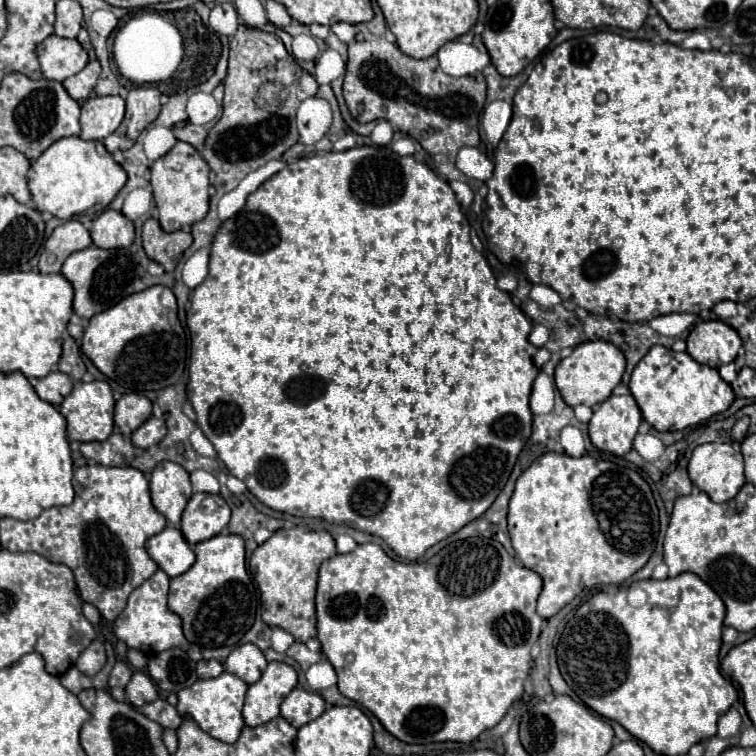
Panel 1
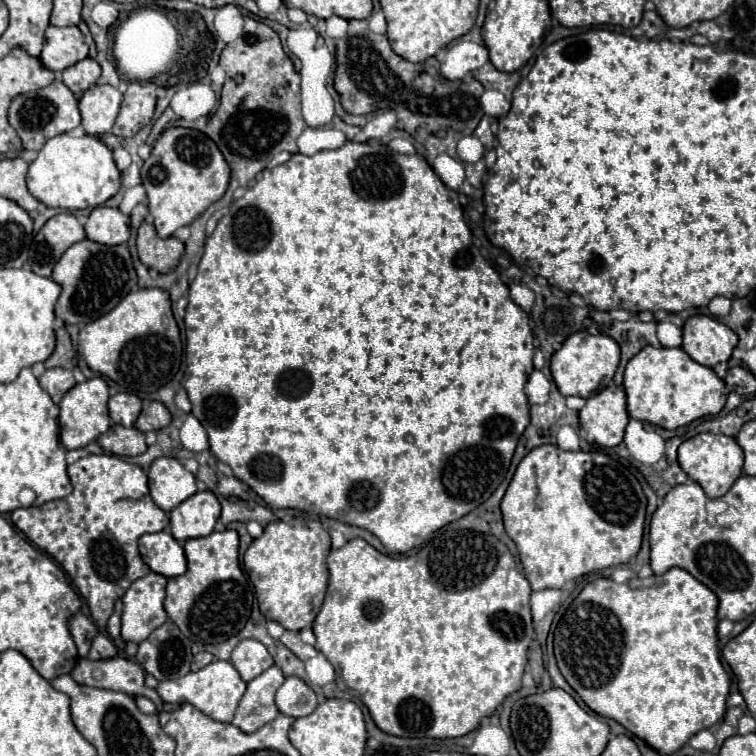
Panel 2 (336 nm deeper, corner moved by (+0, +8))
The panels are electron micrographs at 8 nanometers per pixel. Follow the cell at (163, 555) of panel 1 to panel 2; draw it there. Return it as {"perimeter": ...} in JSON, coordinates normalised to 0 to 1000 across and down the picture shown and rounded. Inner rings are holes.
{"perimeter":[[[224,702],[189,708],[184,713],[184,731],[202,758],[218,763],[237,763],[247,755],[242,724],[229,713]]]}

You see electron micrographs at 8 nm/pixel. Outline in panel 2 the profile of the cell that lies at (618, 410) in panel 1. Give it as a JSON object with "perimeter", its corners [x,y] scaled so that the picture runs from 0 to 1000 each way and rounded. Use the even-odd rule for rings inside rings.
{"perimeter":[[[806,507],[800,515],[782,522],[776,536],[766,544],[766,560],[776,586],[790,591],[819,589],[832,560],[827,517],[813,507]]]}

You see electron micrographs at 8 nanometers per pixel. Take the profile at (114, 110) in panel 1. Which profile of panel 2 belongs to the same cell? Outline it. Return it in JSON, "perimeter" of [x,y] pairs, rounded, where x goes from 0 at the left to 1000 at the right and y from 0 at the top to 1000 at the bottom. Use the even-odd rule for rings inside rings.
{"perimeter":[[[123,112],[118,115],[110,128],[104,131],[104,147],[107,147],[107,165],[115,179],[136,179],[144,176],[157,142],[160,142],[163,126],[149,112]]]}

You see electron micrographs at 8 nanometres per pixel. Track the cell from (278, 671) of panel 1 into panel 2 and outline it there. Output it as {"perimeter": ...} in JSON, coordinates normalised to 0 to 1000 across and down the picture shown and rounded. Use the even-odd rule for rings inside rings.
{"perimeter":[[[364,880],[329,901],[306,956],[321,970],[337,970],[348,959],[358,956],[369,946],[369,938],[364,935],[364,914],[374,906],[374,901],[377,896]]]}

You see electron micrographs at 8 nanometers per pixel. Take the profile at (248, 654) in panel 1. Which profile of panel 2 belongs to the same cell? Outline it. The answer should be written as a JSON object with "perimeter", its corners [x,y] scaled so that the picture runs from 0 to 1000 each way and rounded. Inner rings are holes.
{"perimeter":[[[324,845],[308,858],[306,877],[316,888],[321,901],[332,901],[361,880],[361,869],[348,851],[337,845]]]}

